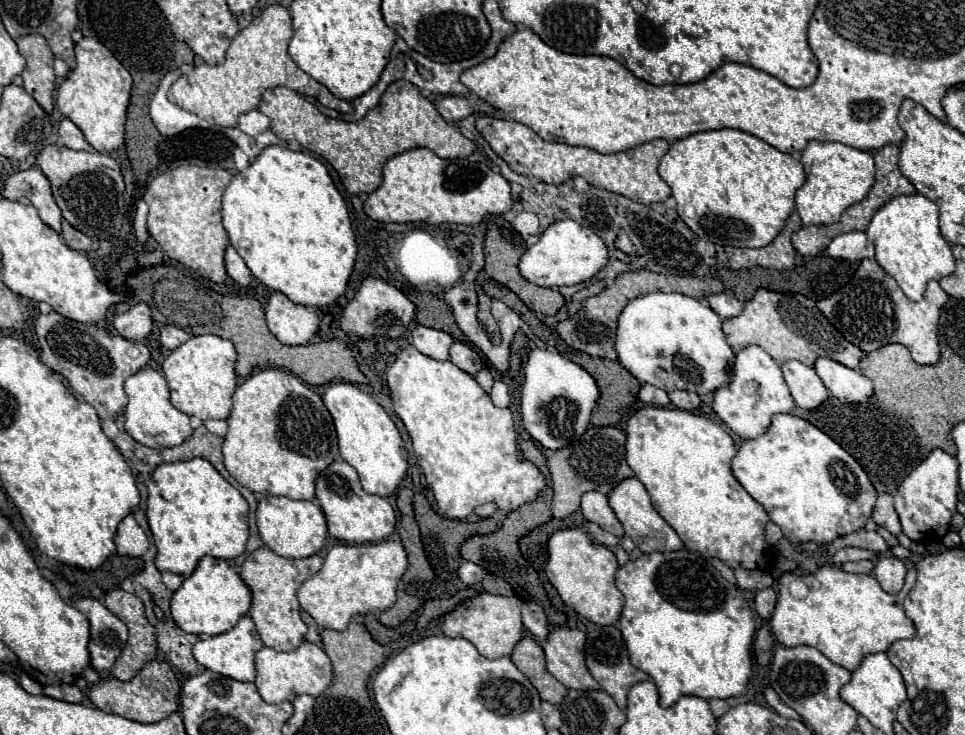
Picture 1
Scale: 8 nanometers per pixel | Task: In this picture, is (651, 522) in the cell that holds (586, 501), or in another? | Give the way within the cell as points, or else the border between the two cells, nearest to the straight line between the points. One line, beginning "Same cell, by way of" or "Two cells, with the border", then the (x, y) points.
Two cells, with the border (608, 495), (609, 504), (611, 505), (613, 512), (615, 512), (615, 514), (617, 515), (619, 522), (621, 522), (621, 524), (623, 525), (624, 535)

